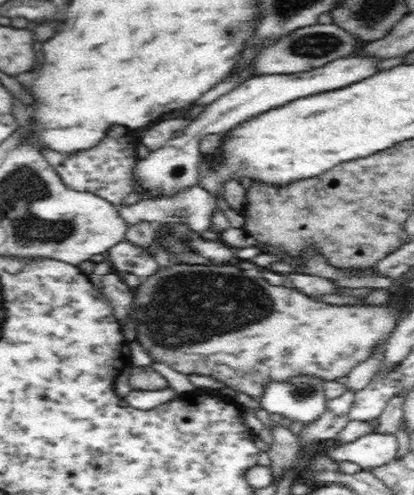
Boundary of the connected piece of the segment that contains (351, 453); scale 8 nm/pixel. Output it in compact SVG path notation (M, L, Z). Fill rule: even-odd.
M374 432L357 438L354 442L343 443L330 448L328 454L337 462L355 462L362 470L376 468L394 460L398 442L394 434Z

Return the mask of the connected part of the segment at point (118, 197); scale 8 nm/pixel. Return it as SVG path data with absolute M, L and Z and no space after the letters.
M118 126L110 130L110 136L103 140L102 144L92 149L84 149L80 153L66 156L64 161L55 169L60 175L60 179L66 183L66 186L74 190L90 191L101 195L112 204L122 204L122 200L136 192L138 186L142 183L138 181L136 174L133 174L139 157L136 154L136 140L130 134L130 130Z

